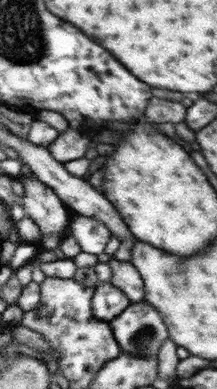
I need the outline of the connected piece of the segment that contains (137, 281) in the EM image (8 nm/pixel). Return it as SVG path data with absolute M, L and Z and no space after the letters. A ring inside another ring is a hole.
M111 258L109 261L113 268L113 279L111 283L123 290L132 303L146 301L145 281L141 272L131 263L131 261L119 261Z

